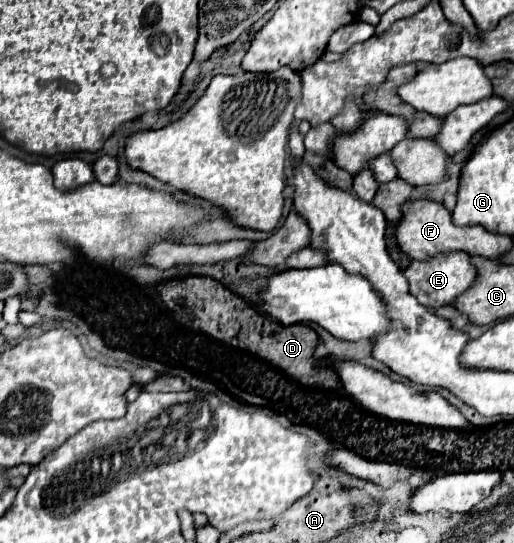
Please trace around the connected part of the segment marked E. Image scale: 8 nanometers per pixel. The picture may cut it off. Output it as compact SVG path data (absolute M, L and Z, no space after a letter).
M464 252L440 254L438 258L430 258L430 260L412 260L410 266L404 270L404 276L410 282L410 292L426 308L438 308L438 306L448 306L456 302L456 298L464 294L468 288L472 288L478 278L476 266L472 266L470 256Z

